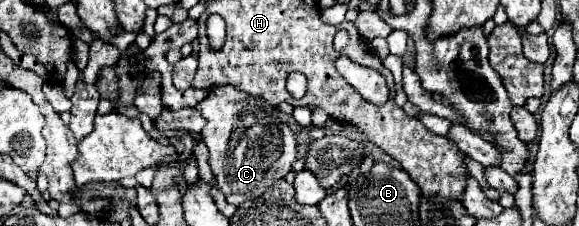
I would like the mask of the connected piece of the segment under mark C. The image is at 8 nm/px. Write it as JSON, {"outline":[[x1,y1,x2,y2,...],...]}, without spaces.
{"outline":[[212,86,206,88,206,98,198,102,196,110,208,120,200,132,210,150,208,164,216,176,218,188,234,206,262,196,276,180,284,178,298,160,294,130,280,120,282,112,262,102,262,98,250,98,250,94,234,90,234,86]]}

